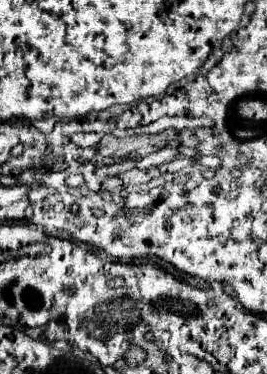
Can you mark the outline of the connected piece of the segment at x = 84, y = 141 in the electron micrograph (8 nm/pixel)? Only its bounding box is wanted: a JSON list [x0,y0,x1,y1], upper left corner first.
[72,133,103,148]

